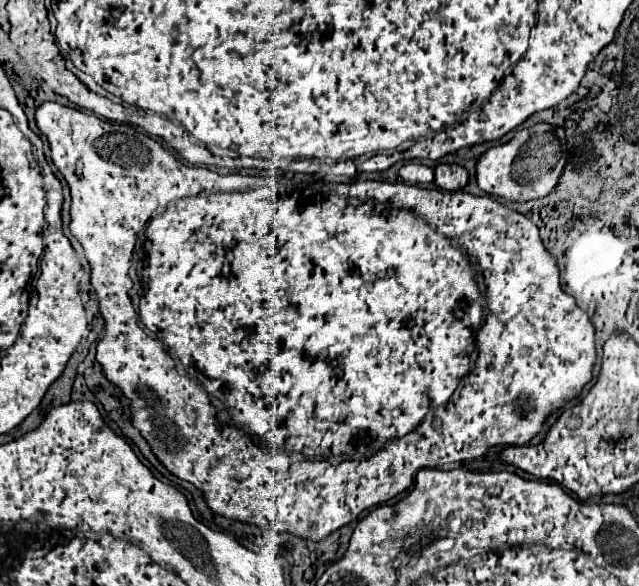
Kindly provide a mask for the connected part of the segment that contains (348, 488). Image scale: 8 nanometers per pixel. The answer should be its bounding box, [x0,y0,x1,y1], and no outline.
[35,102,595,540]

